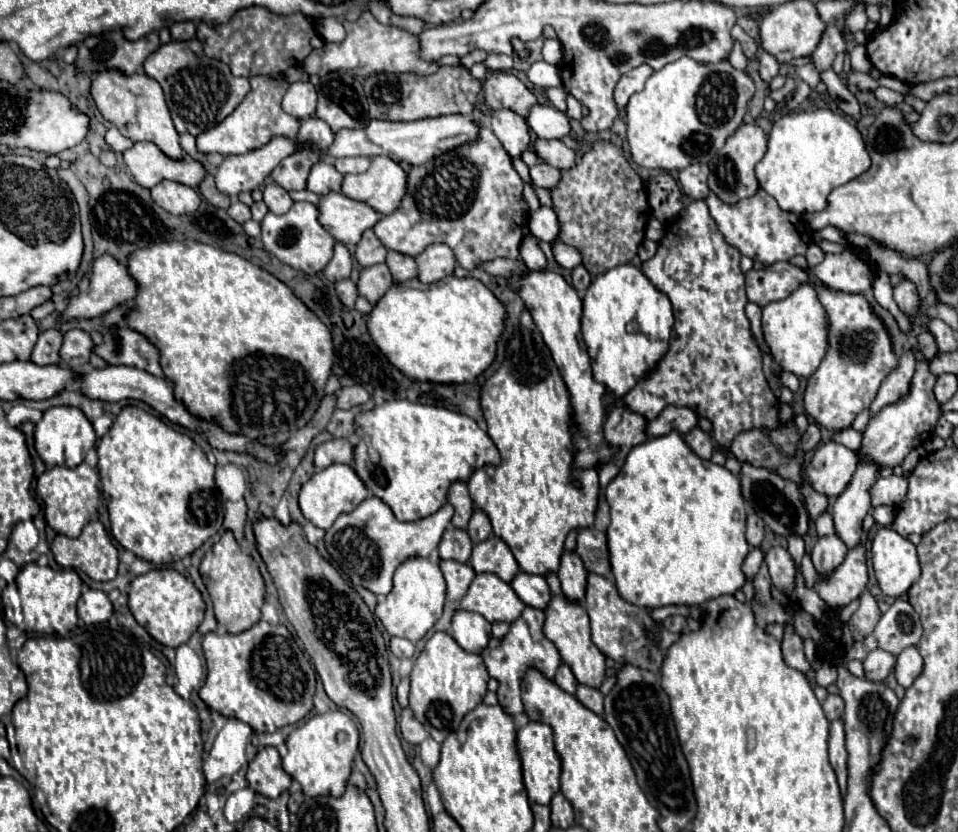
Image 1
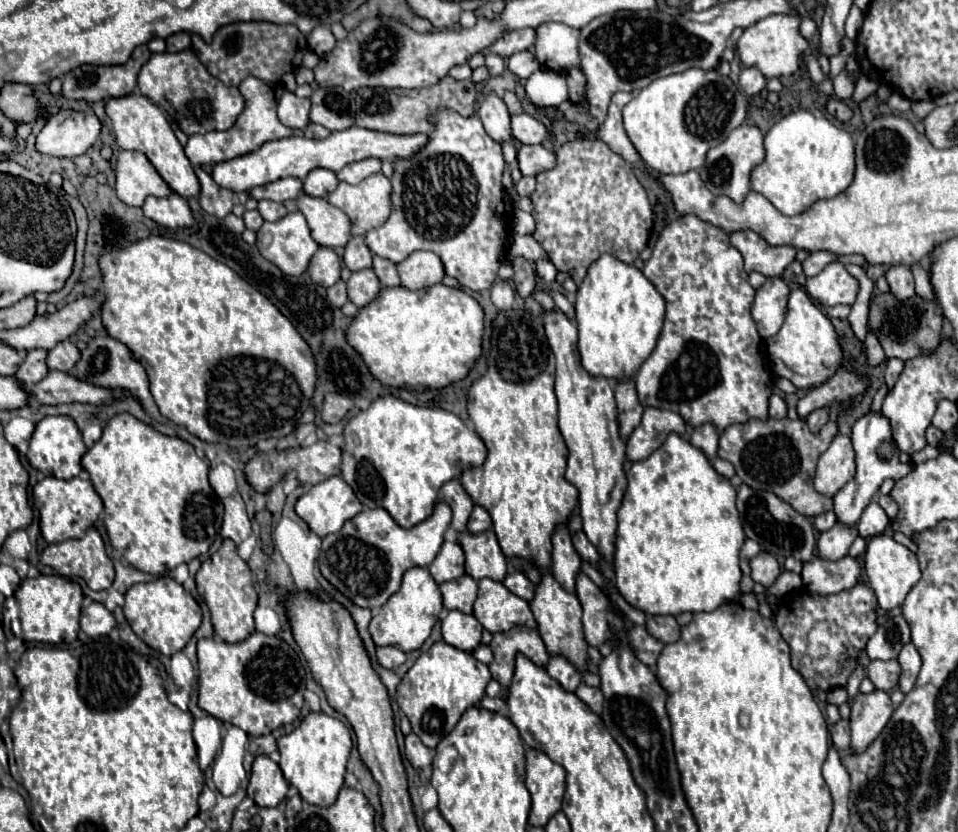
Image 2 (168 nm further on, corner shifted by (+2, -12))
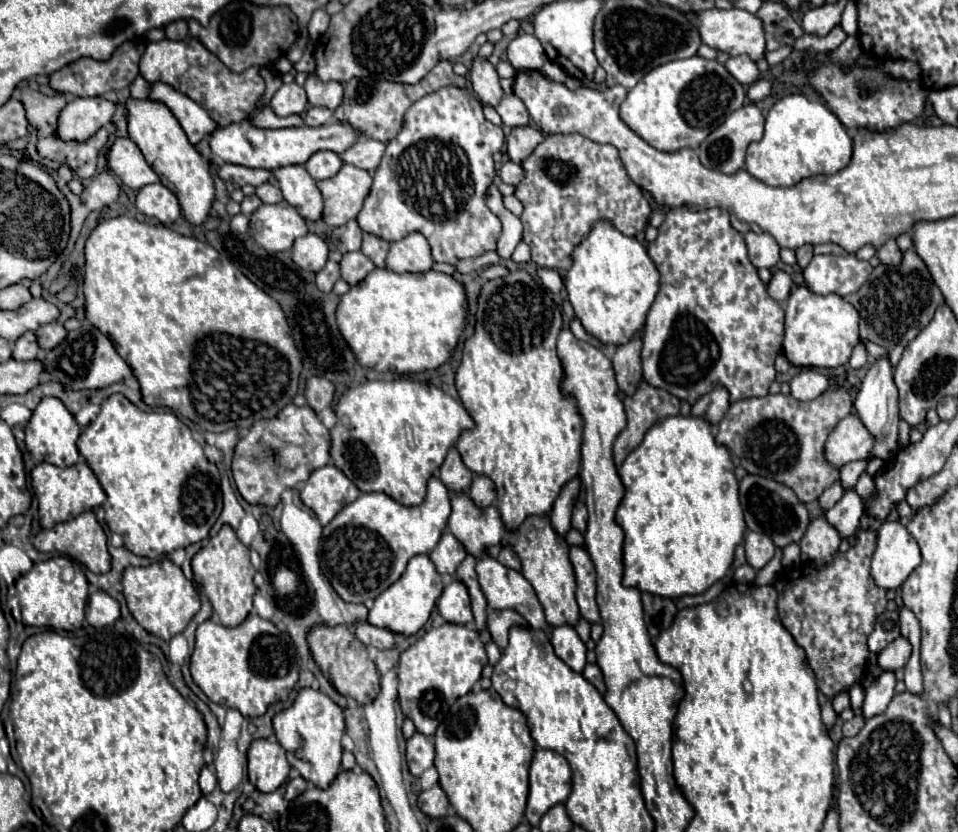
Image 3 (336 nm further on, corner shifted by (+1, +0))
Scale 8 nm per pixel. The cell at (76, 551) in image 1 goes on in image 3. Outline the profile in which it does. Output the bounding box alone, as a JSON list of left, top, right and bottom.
[32,512,110,574]

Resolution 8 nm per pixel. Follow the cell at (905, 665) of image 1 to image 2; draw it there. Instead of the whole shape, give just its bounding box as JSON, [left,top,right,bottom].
[899,644,921,692]

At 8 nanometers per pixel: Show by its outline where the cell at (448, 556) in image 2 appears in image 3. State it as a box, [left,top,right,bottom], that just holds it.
[430,530,466,582]

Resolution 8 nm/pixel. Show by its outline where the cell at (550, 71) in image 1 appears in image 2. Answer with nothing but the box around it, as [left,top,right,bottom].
[525,68,569,108]

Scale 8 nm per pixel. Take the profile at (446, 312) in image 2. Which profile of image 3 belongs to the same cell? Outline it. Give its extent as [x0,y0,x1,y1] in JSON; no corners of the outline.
[336,268,466,374]

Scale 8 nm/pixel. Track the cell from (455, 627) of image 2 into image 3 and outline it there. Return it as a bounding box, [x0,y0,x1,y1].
[436,578,472,624]

